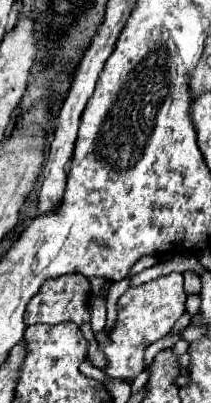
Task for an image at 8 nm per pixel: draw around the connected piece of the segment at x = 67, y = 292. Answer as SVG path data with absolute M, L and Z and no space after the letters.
M71 273L43 283L39 293L29 301L25 311L25 325L33 323L63 323L73 321L77 325L89 319L89 281L85 275Z

